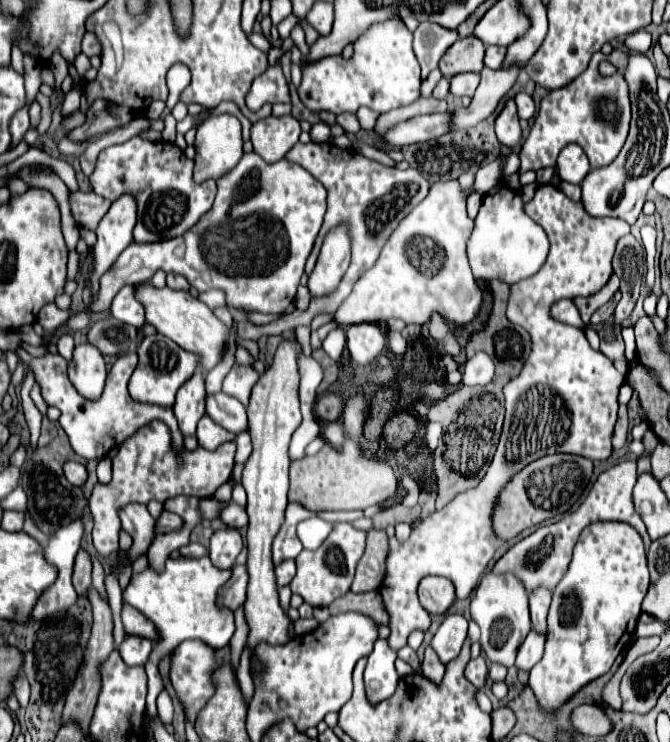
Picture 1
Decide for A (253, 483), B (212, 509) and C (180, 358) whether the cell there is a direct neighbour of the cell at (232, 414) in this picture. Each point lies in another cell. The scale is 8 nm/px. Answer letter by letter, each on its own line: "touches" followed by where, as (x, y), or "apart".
A: touches (247, 419)
B: apart
C: apart

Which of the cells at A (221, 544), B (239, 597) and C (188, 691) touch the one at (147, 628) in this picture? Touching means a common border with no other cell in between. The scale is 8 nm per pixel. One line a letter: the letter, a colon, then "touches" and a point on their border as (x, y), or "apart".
A: apart
B: apart
C: apart

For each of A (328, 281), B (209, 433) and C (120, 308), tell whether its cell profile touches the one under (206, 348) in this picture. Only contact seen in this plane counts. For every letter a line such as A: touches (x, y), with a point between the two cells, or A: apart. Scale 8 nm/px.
A: apart
B: apart
C: touches (141, 304)

